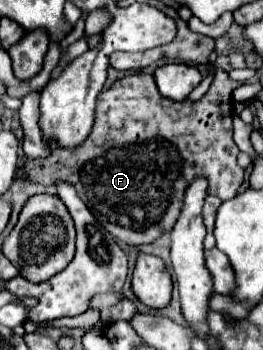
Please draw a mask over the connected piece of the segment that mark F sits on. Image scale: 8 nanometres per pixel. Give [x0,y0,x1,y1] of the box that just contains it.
[18,70,242,246]

